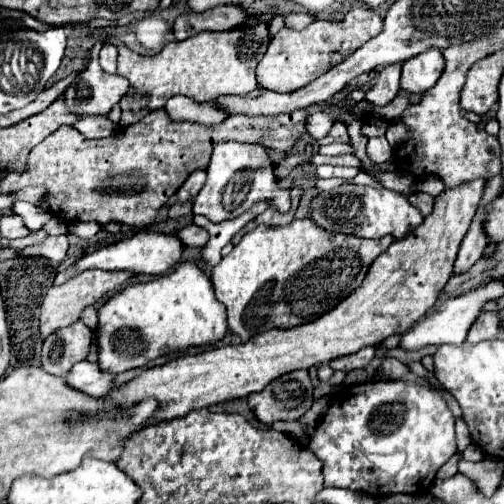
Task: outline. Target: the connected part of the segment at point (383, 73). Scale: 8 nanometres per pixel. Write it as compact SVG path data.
M395 63L395 65L383 67L383 69L377 73L375 85L367 91L365 99L367 99L371 105L377 105L377 107L387 105L387 103L393 101L395 95L399 93L399 77L401 77L401 65Z

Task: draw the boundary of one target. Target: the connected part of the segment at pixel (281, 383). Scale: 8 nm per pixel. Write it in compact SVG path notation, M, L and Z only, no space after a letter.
M303 369L285 373L263 391L251 393L247 401L263 425L301 419L313 405L313 385L309 373Z

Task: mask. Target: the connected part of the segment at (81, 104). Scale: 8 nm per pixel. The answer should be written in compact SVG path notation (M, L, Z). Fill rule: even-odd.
M100 41L95 43L89 67L73 79L63 95L67 109L79 119L91 115L107 115L129 89L127 79L121 79L121 75L107 75L101 69L99 52L102 46Z

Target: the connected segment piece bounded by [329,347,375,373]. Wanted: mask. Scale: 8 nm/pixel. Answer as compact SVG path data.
M365 347L365 349L357 351L357 353L351 353L351 355L333 359L333 361L329 363L329 367L331 367L333 371L339 369L339 371L349 373L349 371L353 371L353 369L363 369L373 357L375 357L375 347Z

